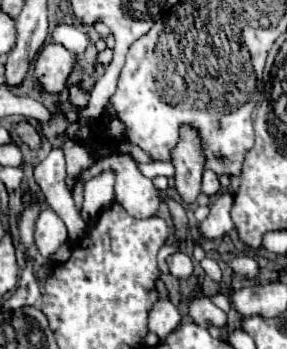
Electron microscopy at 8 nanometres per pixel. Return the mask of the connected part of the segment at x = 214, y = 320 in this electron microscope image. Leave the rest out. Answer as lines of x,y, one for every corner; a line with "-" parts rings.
199,297
199,299
193,299
189,303
189,317
201,325
201,327
209,327
209,325
215,325
215,327
221,327
225,325
227,321
227,315
209,299
209,297

